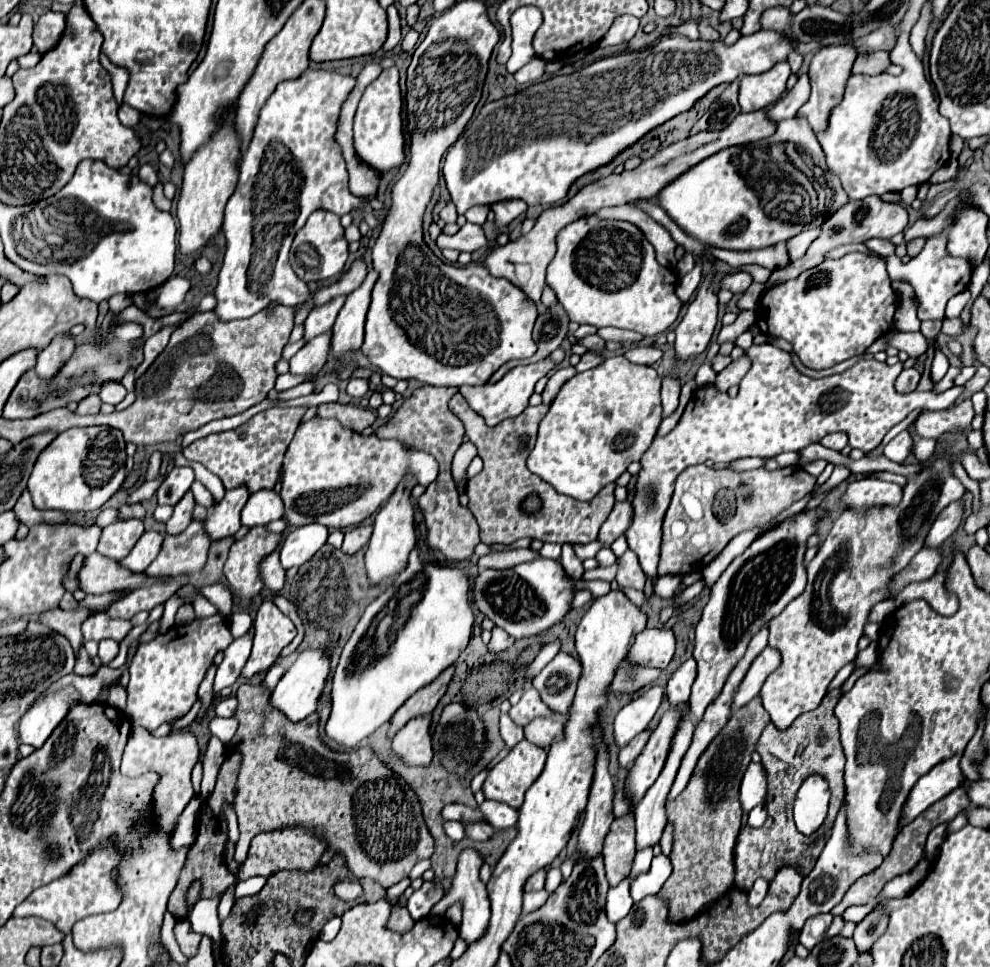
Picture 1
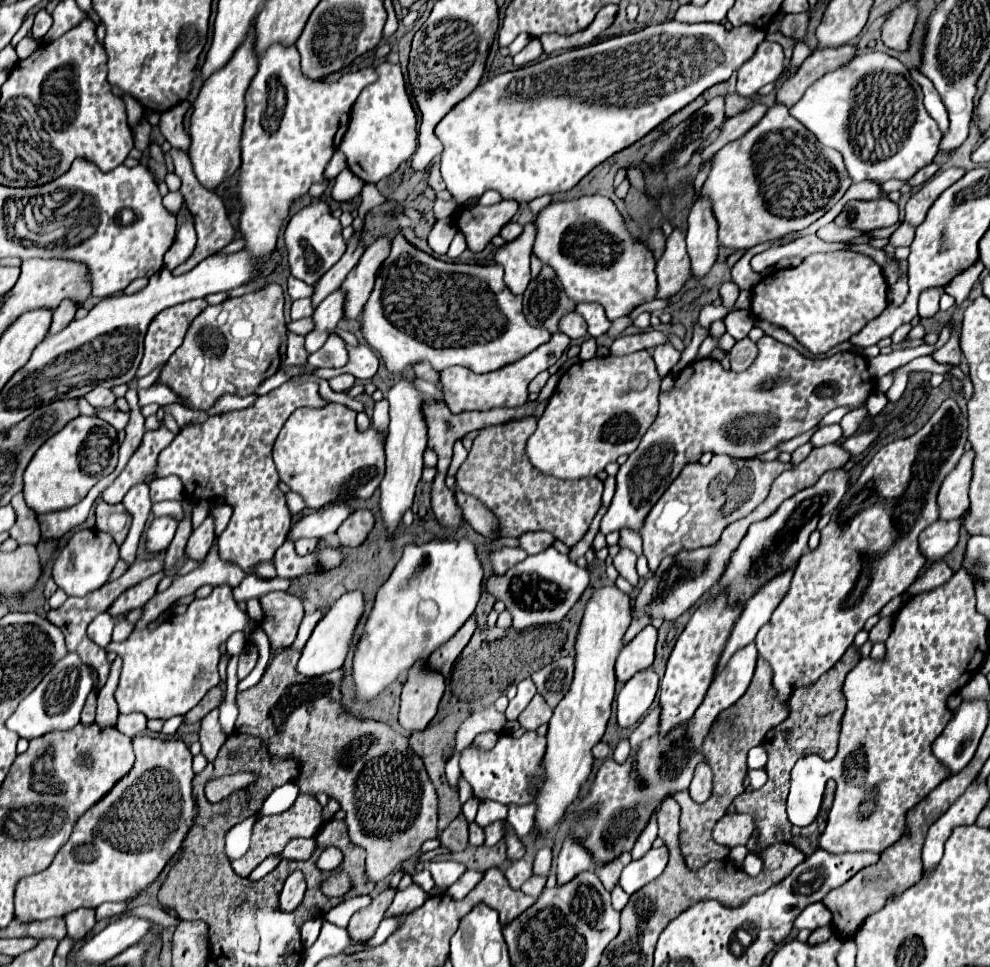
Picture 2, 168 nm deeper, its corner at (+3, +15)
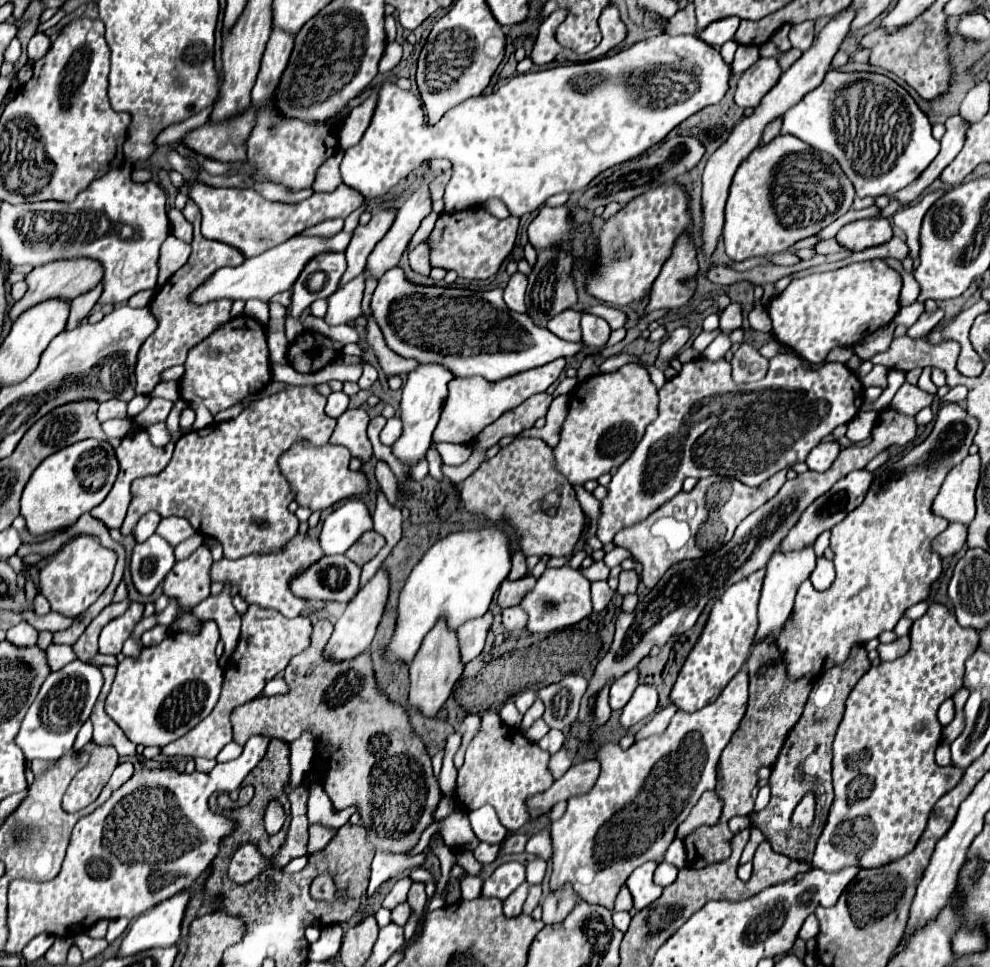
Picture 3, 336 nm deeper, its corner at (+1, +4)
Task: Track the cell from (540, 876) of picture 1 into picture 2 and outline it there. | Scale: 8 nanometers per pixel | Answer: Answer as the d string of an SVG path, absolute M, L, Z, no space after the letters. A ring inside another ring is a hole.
M522 858L522 860L518 860L516 864L510 864L510 866L504 870L504 876L506 876L510 888L520 890L520 886L532 876L532 862L526 860L526 858Z

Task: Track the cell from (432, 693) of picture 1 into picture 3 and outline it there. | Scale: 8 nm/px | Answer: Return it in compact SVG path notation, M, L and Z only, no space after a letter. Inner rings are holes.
M488 611L486 615L482 615L482 617L478 617L478 619L472 619L472 621L464 623L464 625L458 629L460 659L462 659L464 665L482 653L490 625L492 625L492 613Z

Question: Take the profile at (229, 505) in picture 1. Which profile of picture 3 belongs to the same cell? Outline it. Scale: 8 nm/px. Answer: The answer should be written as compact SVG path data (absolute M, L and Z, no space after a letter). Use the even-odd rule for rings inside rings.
M200 545L188 559L176 561L166 575L164 593L178 601L182 613L188 613L194 605L210 597L210 565L212 555L206 545Z

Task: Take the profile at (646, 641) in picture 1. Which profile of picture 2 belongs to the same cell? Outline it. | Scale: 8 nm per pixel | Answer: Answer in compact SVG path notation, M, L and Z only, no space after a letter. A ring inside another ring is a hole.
M646 626L630 644L626 644L616 660L616 680L628 682L636 672L652 666L656 648L656 628Z

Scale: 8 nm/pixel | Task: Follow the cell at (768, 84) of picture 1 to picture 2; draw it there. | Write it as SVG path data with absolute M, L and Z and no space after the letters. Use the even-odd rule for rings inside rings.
M764 42L756 48L754 56L738 70L736 92L740 96L754 96L762 86L776 82L784 72L784 52L780 44Z

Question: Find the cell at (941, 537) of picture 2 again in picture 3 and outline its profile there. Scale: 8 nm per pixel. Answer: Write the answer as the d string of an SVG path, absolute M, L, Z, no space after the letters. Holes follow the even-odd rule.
M950 523L948 529L934 539L932 547L940 557L952 557L962 549L964 541L966 541L966 525Z

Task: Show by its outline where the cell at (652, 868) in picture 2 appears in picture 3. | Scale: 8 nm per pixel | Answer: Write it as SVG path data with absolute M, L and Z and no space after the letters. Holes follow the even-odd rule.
M660 863L658 869L656 869L656 873L654 873L654 883L660 885L660 887L666 887L666 885L674 883L676 875L678 875L678 869L676 869L674 865L670 865L670 863Z

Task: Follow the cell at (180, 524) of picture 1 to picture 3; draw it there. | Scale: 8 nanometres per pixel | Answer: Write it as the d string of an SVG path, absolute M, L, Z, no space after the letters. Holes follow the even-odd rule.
M154 533L146 543L138 543L130 559L134 587L142 595L150 595L170 573L174 561L174 549L160 535Z

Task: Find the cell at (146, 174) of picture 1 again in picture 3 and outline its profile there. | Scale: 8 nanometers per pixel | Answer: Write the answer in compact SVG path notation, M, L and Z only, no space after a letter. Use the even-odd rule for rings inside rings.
M170 209L168 219L170 219L170 225L172 225L172 233L182 241L192 243L192 225L184 219L184 215L178 209Z

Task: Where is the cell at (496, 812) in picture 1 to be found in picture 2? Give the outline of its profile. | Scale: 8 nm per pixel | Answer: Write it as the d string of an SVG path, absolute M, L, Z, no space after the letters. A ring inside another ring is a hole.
M536 804L510 808L510 812L508 812L508 824L514 828L518 838L524 838L524 836L530 834L530 830L534 826L534 814L536 814Z

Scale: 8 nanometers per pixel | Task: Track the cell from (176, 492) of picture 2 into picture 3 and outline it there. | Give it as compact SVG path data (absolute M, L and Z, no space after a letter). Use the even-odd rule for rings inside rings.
M152 511L152 513L146 513L146 515L142 515L142 519L138 521L138 525L134 527L134 537L136 537L136 541L138 543L142 543L142 541L146 541L154 531L156 531L156 527L158 527L158 523L160 523L160 515L156 513L156 511Z

